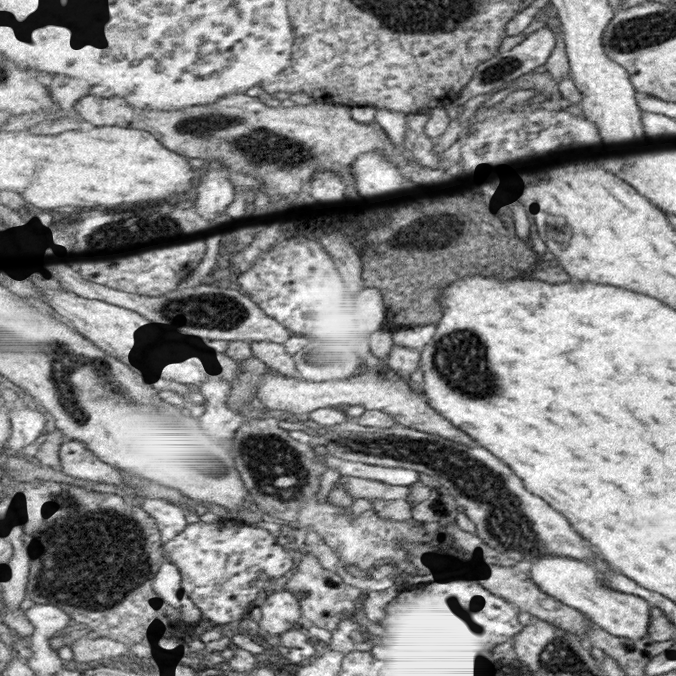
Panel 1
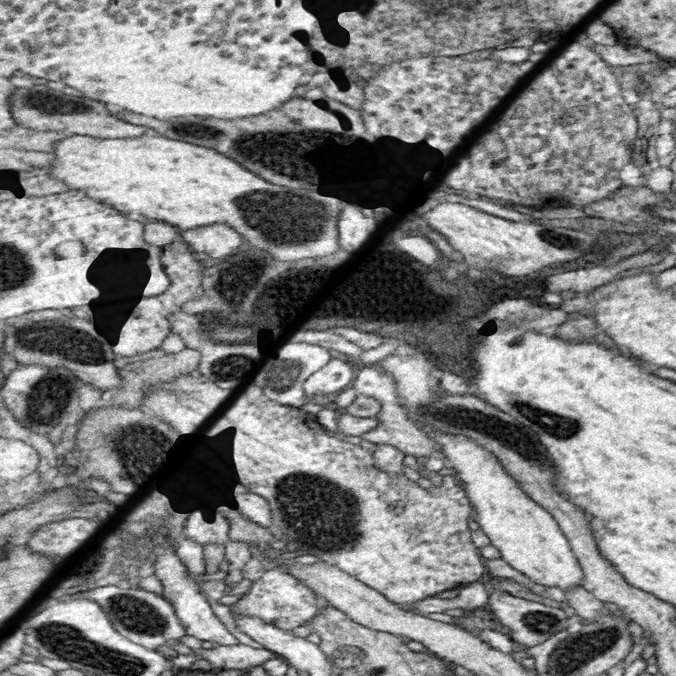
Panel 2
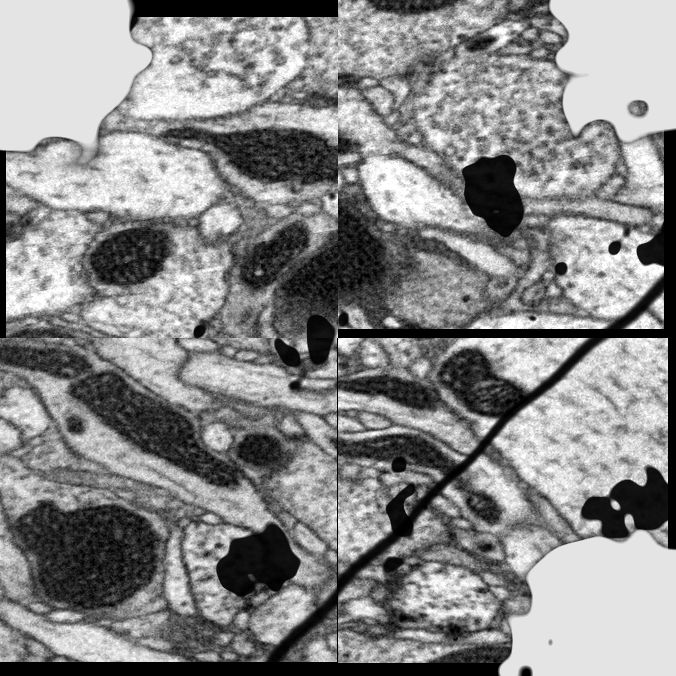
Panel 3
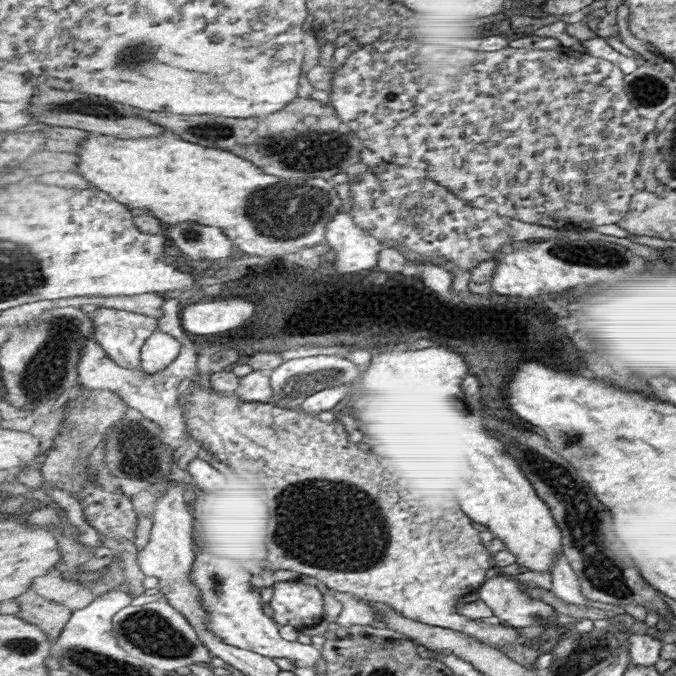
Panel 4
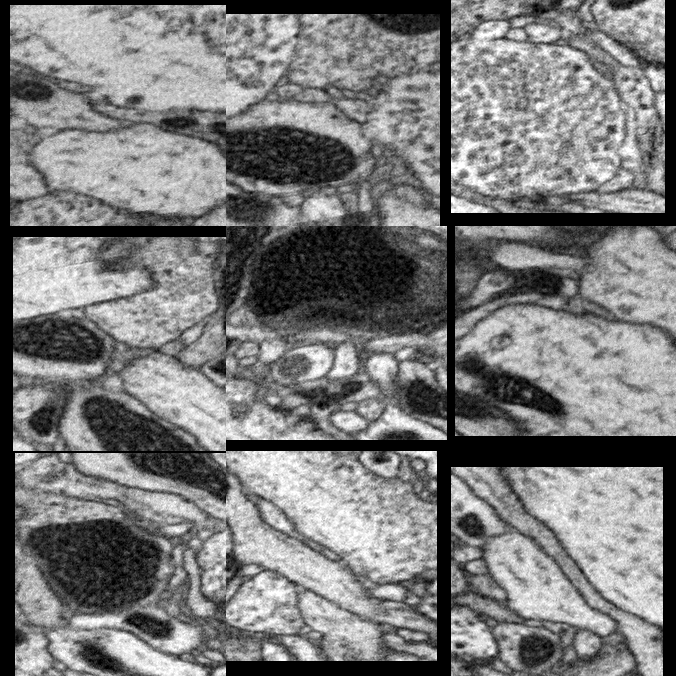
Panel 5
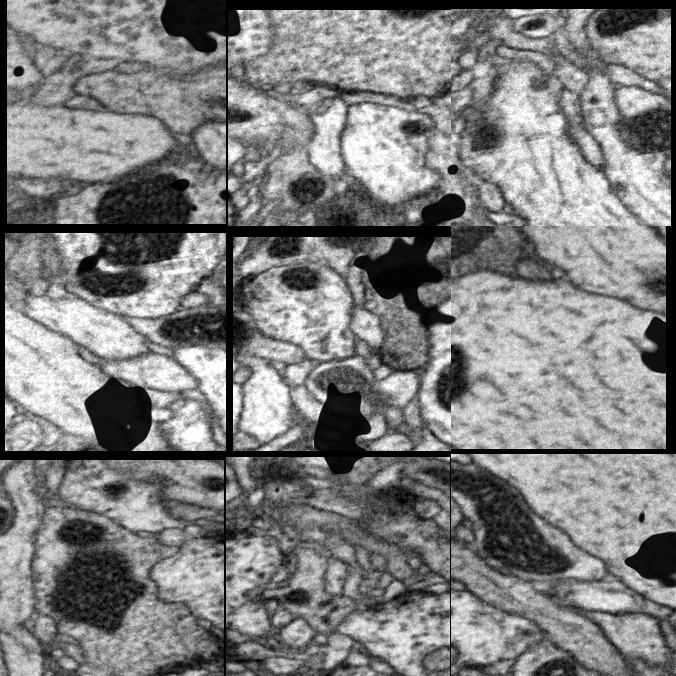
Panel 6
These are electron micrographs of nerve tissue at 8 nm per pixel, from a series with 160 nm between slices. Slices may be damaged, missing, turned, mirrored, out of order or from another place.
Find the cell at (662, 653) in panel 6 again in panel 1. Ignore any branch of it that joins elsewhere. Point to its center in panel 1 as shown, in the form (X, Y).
(576, 584)

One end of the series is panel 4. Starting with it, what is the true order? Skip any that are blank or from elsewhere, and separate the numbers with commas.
4, 2, 5, 3, 1, 6

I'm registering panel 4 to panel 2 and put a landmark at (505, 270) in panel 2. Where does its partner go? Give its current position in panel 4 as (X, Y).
(518, 283)

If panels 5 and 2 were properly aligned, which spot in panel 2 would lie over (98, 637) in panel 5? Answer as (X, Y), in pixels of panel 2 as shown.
(67, 620)

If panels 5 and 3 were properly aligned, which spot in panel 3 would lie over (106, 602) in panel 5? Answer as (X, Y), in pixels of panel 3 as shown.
(95, 592)

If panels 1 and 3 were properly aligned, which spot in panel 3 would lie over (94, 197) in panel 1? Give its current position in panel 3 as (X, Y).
(99, 199)

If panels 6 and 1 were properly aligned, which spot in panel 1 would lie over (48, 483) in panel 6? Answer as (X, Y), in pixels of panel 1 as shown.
(48, 459)

